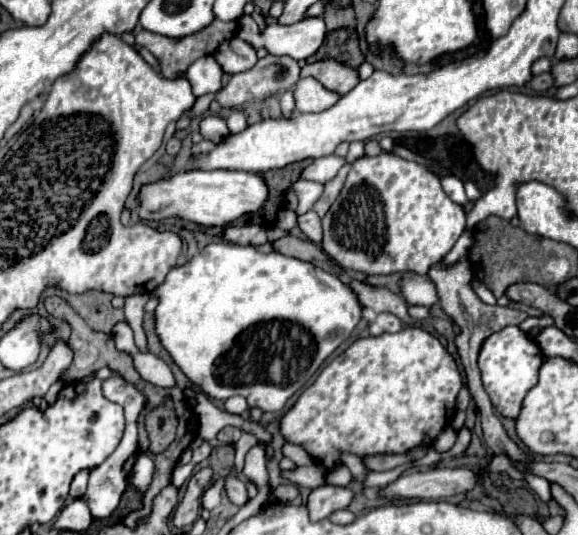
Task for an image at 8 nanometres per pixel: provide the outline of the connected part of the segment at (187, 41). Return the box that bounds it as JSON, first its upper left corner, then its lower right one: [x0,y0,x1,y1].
[135,20,237,78]

